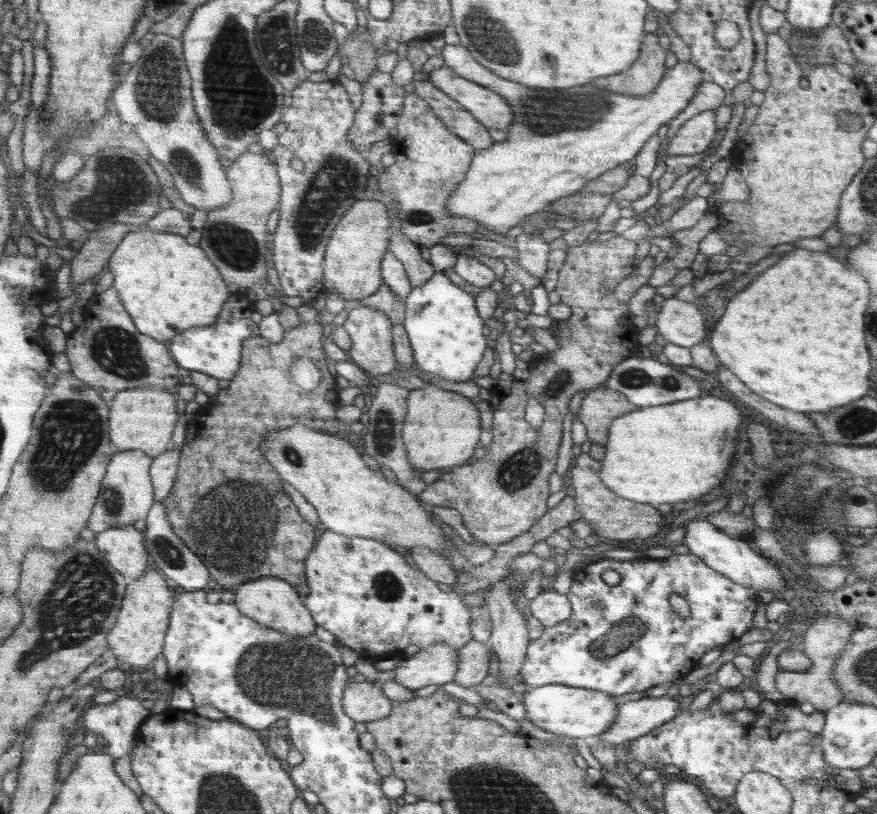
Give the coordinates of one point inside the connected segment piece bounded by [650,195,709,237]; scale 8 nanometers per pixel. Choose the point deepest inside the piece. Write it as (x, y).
(690, 214)

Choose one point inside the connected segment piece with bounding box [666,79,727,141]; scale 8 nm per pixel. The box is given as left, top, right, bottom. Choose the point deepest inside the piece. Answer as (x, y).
(709, 96)

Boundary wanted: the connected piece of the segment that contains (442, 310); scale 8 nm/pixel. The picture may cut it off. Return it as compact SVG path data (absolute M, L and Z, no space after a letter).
M436 272L422 286L413 287L404 301L407 332L414 355L415 364L442 378L457 381L473 379L486 390L497 388L497 379L489 376L476 376L476 364L482 360L486 350L486 338L482 328L482 318L477 310L475 295L452 281L442 272Z

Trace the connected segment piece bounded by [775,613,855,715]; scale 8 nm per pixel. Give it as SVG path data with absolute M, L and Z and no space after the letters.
M821 613L812 626L813 631L805 638L802 649L812 661L812 666L804 672L788 672L780 670L775 678L775 686L782 694L781 702L786 706L798 707L802 702L810 702L815 712L827 714L828 710L843 700L839 686L833 679L832 670L837 656L842 652L845 642L855 628L842 617L830 617L829 613Z

